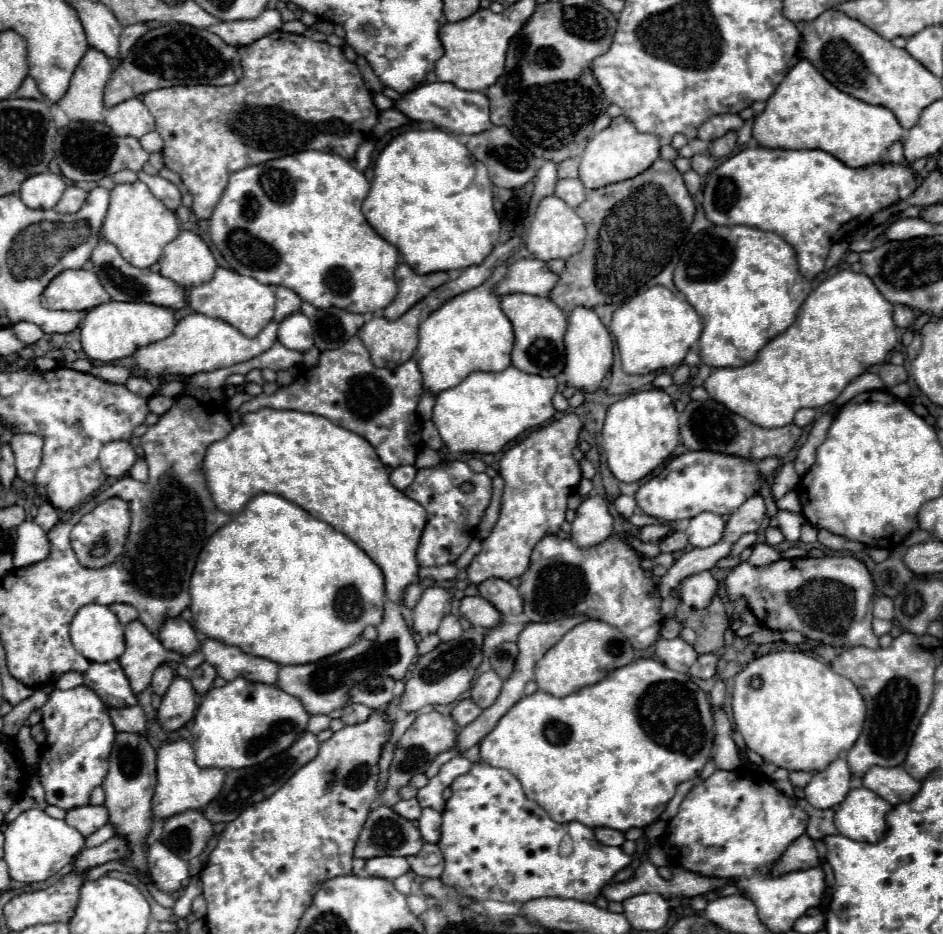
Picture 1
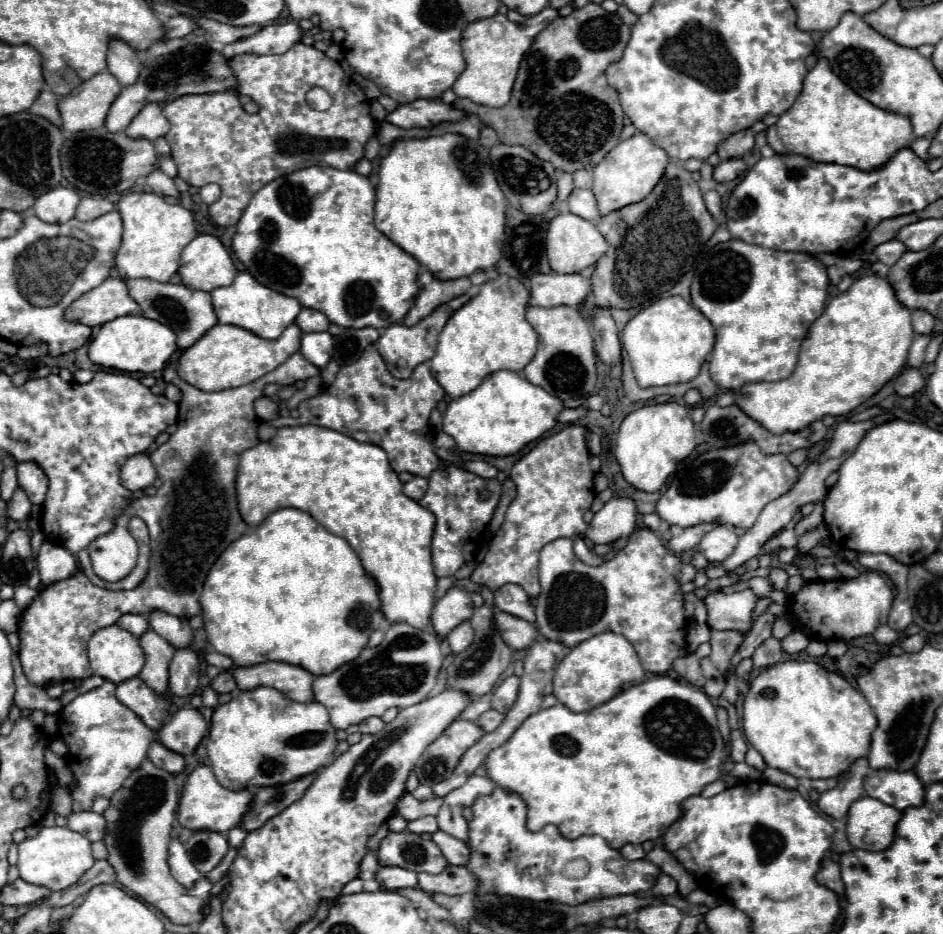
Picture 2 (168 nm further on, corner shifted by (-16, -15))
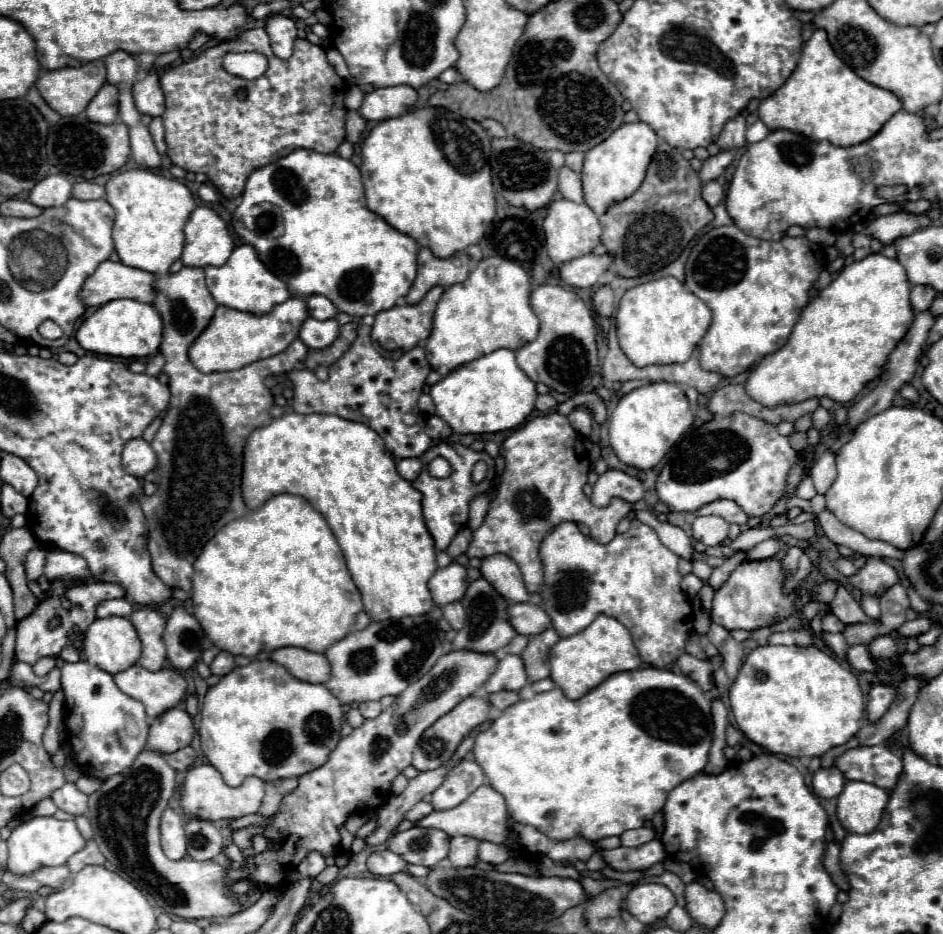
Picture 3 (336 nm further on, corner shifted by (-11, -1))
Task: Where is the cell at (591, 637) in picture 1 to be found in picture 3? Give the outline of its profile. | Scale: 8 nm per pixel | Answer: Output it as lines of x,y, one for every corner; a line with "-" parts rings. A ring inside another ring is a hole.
599,615
583,631
571,637
559,639
551,649
549,663
551,663
551,679
569,699
583,697
585,693
589,693
593,687
603,683
613,673
641,667
641,659
629,631
619,621
607,615

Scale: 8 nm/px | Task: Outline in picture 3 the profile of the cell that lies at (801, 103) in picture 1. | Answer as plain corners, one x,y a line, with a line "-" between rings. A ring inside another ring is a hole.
817,29
805,43
795,73
771,97
759,105
759,119
771,129
789,129
813,141
847,147
859,145
879,133
879,129
901,109
901,101
855,75
831,49
827,33

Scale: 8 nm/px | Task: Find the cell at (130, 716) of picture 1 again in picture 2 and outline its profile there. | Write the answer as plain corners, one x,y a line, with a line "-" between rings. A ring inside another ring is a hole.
158,741
152,743
150,753
148,753
148,759
150,759
152,763
156,763
156,767
160,767
160,769
172,773
172,775
178,775
178,773
182,773
182,771
186,769
184,757
178,755
178,753
174,753
174,751
170,751
170,749
166,749
166,747
160,745

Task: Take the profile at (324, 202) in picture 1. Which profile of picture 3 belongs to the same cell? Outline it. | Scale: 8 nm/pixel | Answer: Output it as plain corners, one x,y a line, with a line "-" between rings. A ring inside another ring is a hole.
297,149
263,169
255,169
247,179
231,225
243,243
255,247
263,265
287,283
293,297
325,295
337,311
351,317
377,315
379,311
391,309
407,295
415,281
417,241
399,233
367,209
359,169
339,155

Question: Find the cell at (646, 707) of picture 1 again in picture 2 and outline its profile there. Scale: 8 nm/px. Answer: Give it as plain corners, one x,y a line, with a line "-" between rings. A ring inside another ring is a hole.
656,675
652,679
646,679
638,685
632,685
630,689
618,693
616,697
612,697
610,701
606,701
600,707
594,707
592,711
586,713
574,713
568,707
564,707
562,703
542,709
536,715
530,715
514,733
512,737
500,745
498,749
494,749
488,757
486,757
486,773
488,777
502,787
504,791
510,793
518,793
526,807
528,807
528,829
530,831
540,831
546,825
556,825
558,831
566,837
566,839
578,839
582,835
600,835
606,839
606,843
612,849
620,849
624,847
624,843
644,843
644,841
654,841
658,837
662,837
666,833
666,829
676,821
676,817
680,815
680,803
692,795
698,795
708,783
714,783
716,779
720,779
720,767
722,767
722,759
724,759
724,741
722,735
718,731
718,723
716,723
716,709
712,707
710,699
706,697
704,691
680,683
676,679
670,679
666,675

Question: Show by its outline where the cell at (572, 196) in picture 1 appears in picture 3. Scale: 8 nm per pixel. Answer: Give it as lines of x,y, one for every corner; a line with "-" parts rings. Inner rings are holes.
561,167
559,169
559,193
573,203
583,203
581,175
571,171
569,167

